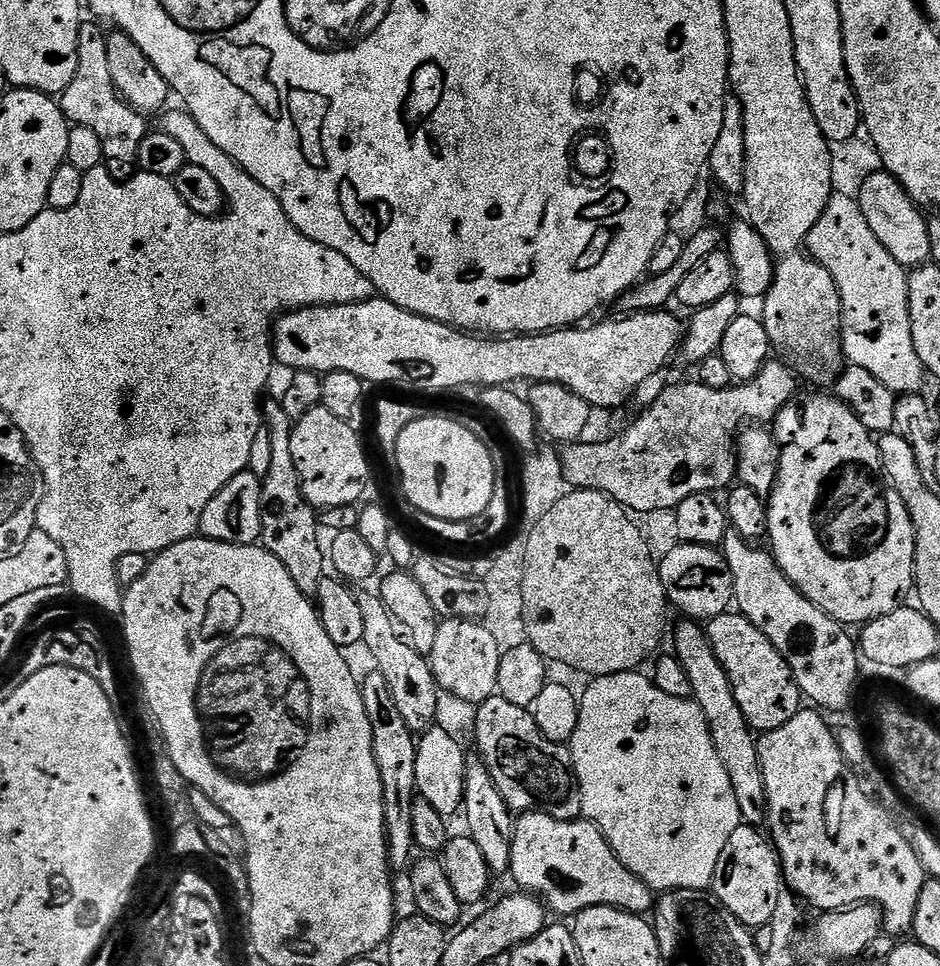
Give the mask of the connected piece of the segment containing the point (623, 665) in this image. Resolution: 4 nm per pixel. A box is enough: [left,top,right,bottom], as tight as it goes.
[520,491,670,678]

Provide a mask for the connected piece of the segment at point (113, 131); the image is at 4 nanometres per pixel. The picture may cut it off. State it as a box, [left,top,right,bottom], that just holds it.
[59,23,150,164]

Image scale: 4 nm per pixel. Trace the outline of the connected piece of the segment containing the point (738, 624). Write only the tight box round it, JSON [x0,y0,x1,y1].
[706,610,802,734]

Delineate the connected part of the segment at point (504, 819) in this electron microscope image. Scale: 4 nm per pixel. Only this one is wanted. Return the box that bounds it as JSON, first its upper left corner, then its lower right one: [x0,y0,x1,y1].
[462,754,516,874]

